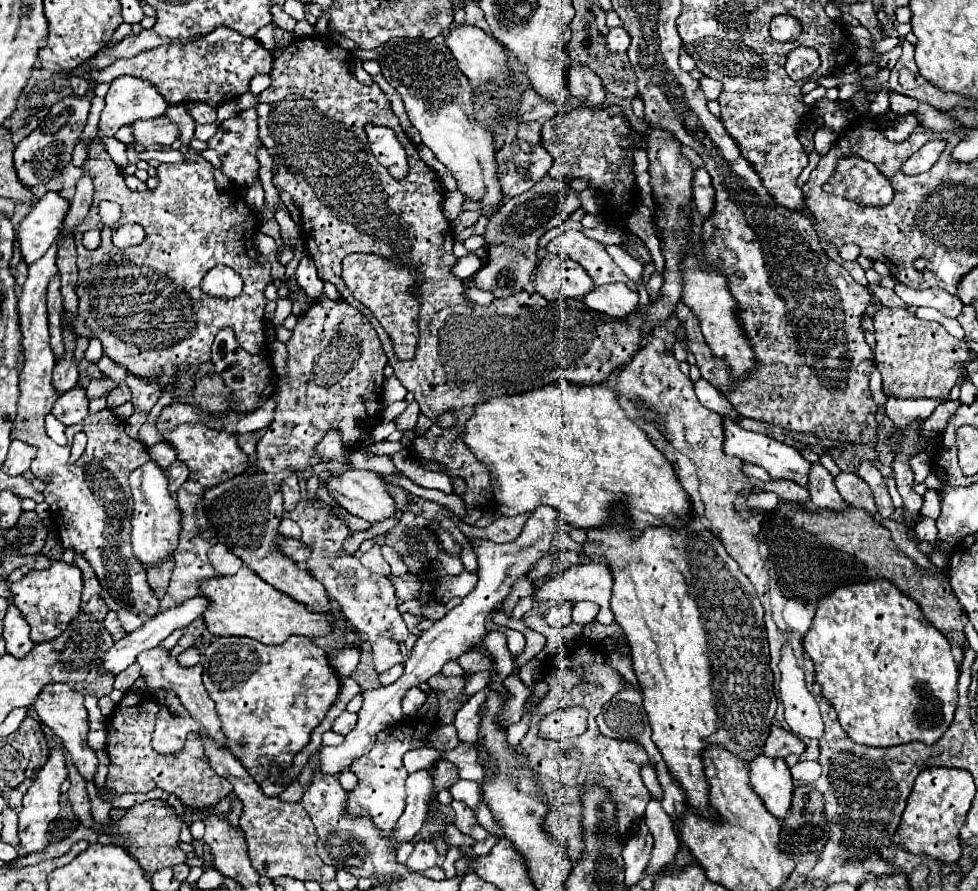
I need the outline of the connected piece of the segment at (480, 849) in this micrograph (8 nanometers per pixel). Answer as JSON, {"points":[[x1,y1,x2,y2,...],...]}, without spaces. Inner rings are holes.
{"points":[[488,833,484,841,476,841,474,843,472,851,474,851,474,855,488,855,490,849,494,847,494,843,496,843,496,835,494,833]]}

